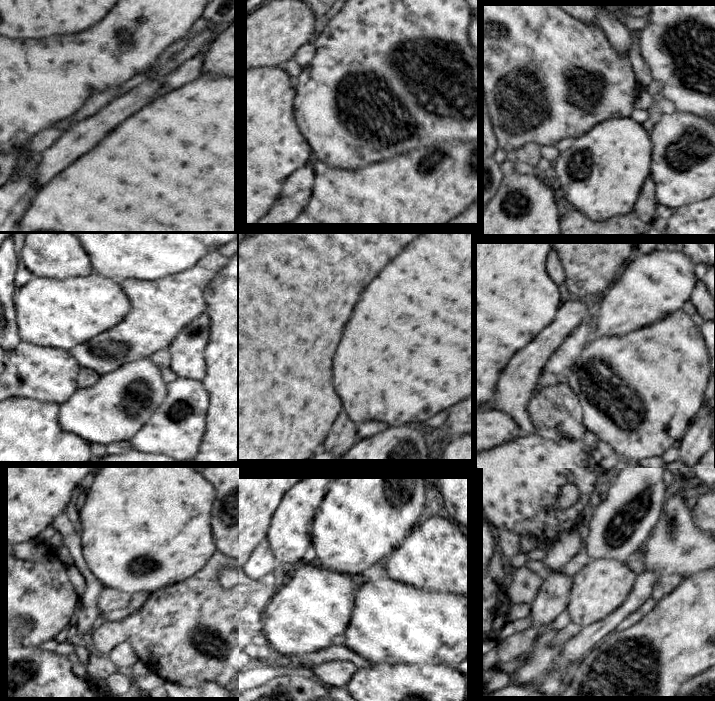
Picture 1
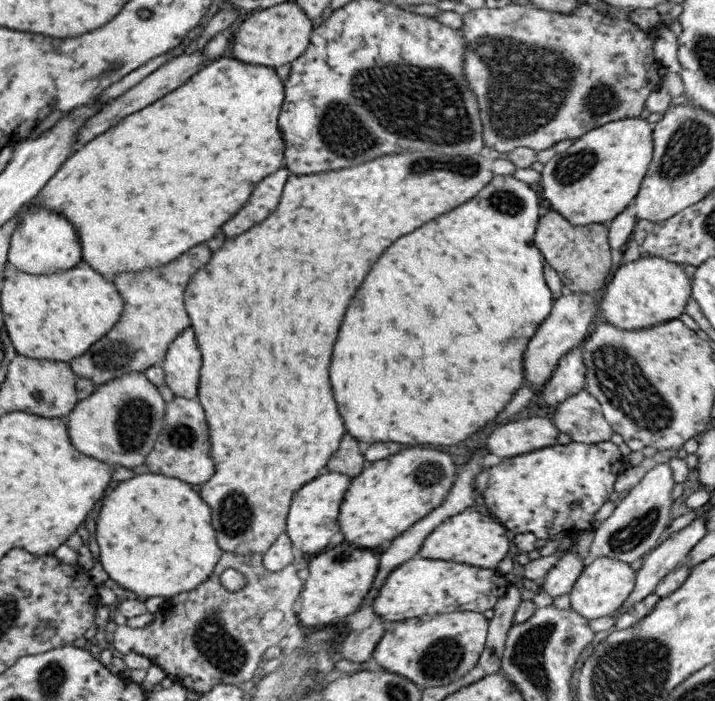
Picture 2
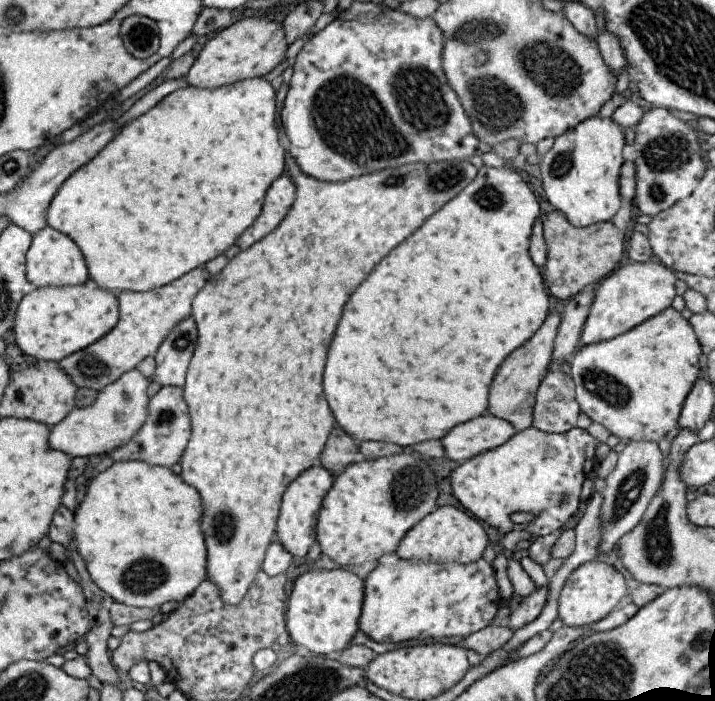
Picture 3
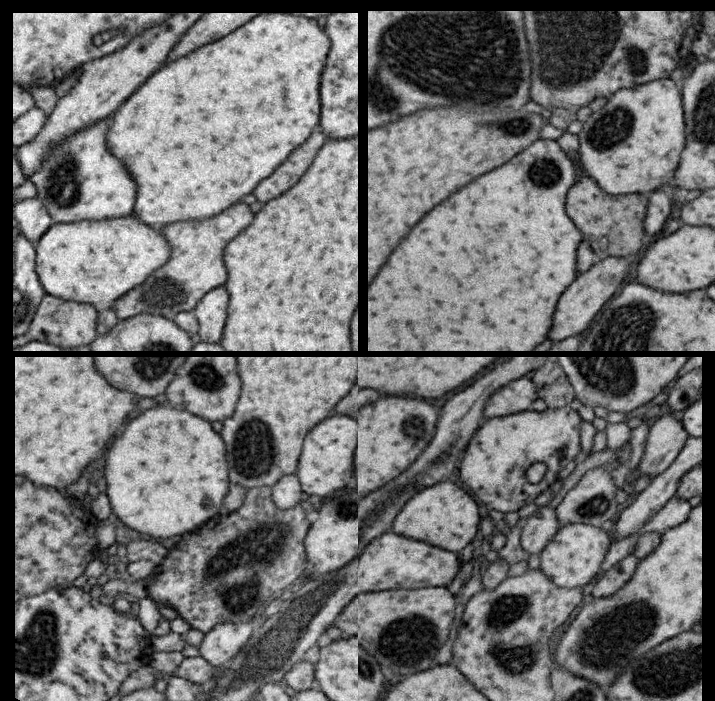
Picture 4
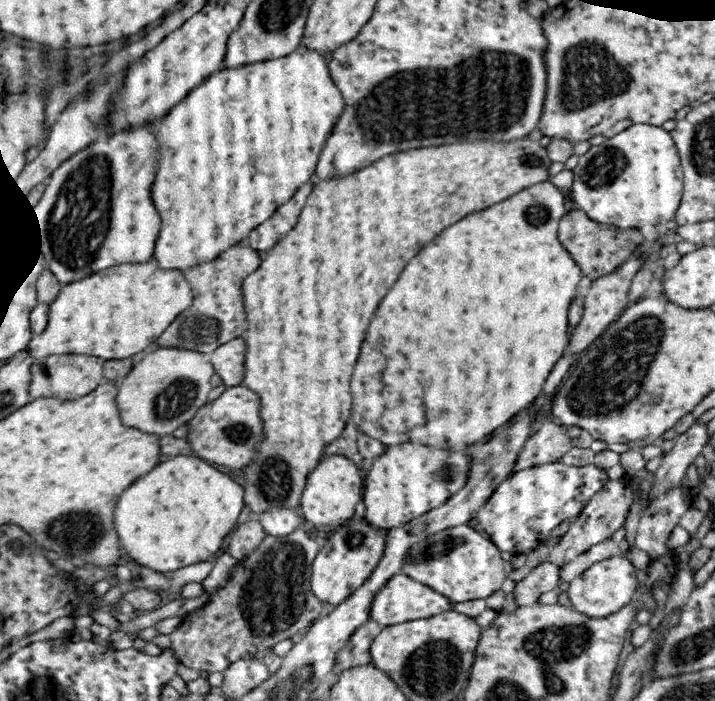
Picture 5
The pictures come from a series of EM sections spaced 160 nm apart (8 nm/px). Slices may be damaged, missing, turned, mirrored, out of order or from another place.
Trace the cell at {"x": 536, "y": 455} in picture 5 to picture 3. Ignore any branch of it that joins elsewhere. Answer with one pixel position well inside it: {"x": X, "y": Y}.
{"x": 464, "y": 442}

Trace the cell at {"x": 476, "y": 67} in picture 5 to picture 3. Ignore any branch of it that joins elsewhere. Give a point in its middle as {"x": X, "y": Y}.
{"x": 373, "y": 73}

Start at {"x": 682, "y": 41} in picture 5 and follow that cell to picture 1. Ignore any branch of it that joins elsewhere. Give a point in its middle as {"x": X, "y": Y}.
{"x": 543, "y": 75}

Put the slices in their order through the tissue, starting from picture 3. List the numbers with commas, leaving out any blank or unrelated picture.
3, 1, 2, 4, 5

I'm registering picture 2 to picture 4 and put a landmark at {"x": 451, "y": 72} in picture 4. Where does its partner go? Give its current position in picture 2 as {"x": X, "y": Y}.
{"x": 413, "y": 115}

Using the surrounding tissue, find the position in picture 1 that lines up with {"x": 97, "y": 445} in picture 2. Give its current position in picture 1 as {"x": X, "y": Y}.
{"x": 94, "y": 422}

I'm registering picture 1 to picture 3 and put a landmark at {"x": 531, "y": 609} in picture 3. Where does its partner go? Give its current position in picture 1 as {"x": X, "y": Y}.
{"x": 539, "y": 616}

